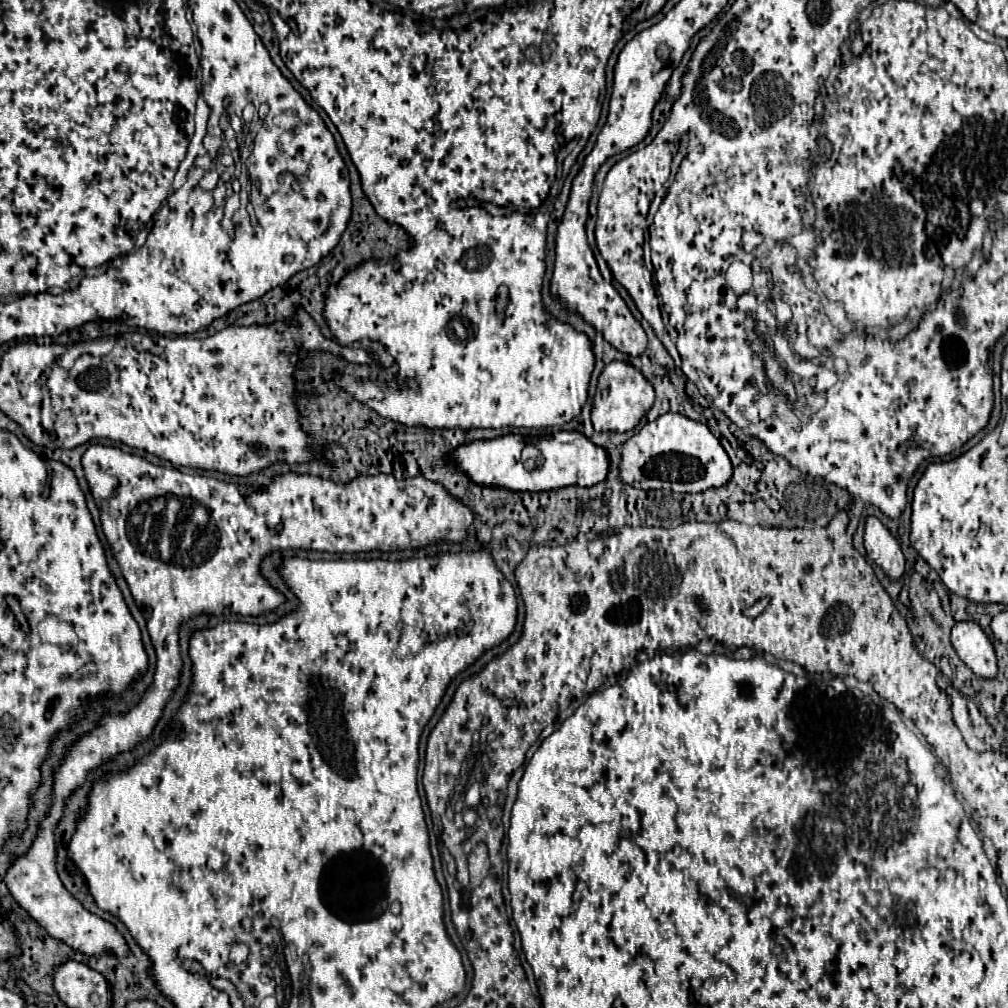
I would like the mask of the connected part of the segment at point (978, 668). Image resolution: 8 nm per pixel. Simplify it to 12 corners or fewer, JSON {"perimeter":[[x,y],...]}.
{"perimeter":[[977,623],[951,631],[959,659],[983,679],[997,675],[989,637]]}

